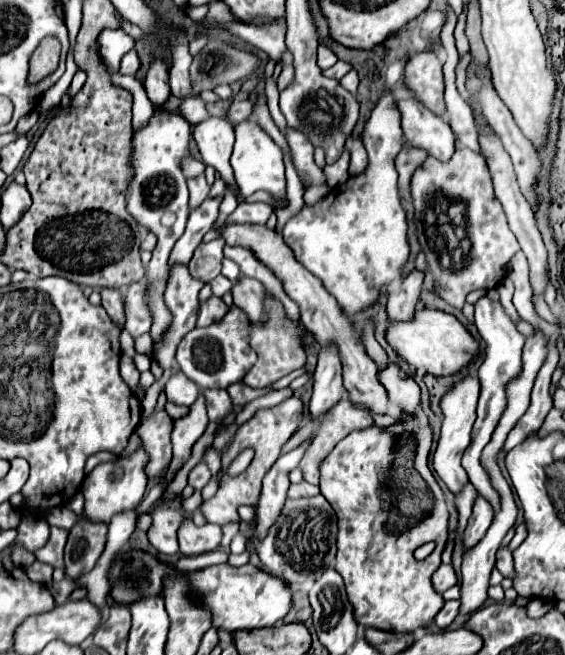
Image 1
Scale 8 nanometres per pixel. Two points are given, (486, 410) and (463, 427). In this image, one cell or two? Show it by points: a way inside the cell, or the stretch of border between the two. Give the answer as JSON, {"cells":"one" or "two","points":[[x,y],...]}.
{"cells":"two","points":[[470,483],[462,465],[462,457],[465,450],[470,446],[475,420],[477,419],[476,409],[480,396],[478,377]]}

